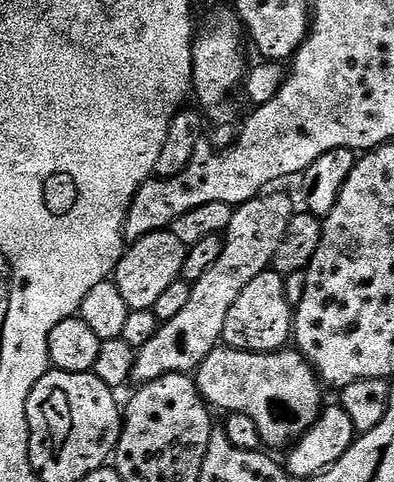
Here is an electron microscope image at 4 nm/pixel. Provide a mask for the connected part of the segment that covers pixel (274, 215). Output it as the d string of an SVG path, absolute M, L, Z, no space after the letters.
M262 193L257 198L233 209L231 225L223 236L225 244L223 253L219 253L219 261L215 261L215 265L211 265L211 269L207 269L207 273L203 273L203 277L199 277L199 281L192 284L191 297L187 301L187 306L176 317L171 317L171 321L160 324L155 337L151 337L147 345L137 348L137 360L132 378L134 384L150 383L171 373L188 375L196 372L201 362L221 343L223 324L227 322L227 313L231 305L235 305L239 293L243 293L244 287L251 281L255 281L259 273L272 268L275 253L279 250L283 237L287 237L287 225L291 225L291 217L295 213L295 206L293 207L292 201L287 196L269 194L273 193Z

